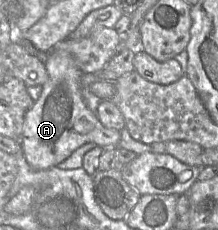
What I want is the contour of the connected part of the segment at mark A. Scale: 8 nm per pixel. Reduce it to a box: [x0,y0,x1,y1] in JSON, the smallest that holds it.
[21,47,120,170]

